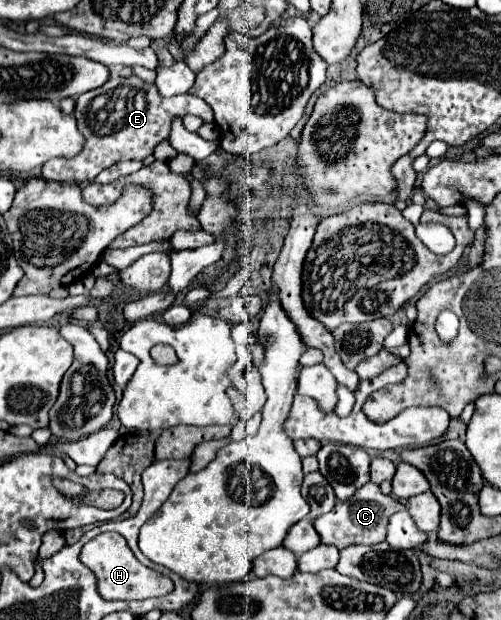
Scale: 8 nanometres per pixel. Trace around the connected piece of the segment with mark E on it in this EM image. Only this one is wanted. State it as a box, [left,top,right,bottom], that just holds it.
[40,75,214,183]

